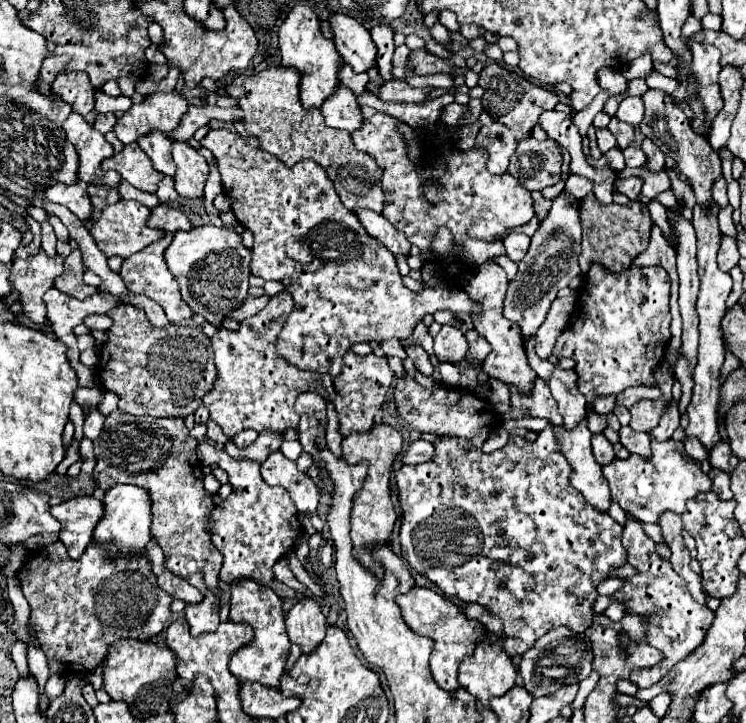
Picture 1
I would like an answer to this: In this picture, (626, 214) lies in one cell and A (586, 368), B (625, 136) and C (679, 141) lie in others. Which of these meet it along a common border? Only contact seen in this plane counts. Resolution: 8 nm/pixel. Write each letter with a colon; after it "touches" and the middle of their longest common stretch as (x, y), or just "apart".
A: touches (607, 268)
B: apart
C: apart

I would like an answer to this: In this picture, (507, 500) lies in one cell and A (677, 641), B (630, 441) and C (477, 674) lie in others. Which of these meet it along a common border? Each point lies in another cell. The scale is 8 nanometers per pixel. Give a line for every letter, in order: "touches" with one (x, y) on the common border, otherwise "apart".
A: touches (623, 545)
B: apart
C: touches (503, 648)

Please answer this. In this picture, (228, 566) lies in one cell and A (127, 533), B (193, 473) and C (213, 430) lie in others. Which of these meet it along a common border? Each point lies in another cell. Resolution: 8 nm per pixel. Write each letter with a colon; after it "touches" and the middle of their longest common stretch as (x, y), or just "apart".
A: apart
B: touches (213, 543)
C: touches (216, 444)

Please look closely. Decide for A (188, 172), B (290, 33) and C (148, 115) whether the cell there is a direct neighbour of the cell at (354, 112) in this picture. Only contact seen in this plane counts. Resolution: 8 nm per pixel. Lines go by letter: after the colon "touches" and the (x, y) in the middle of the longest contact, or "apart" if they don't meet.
A: apart
B: touches (329, 96)
C: apart

